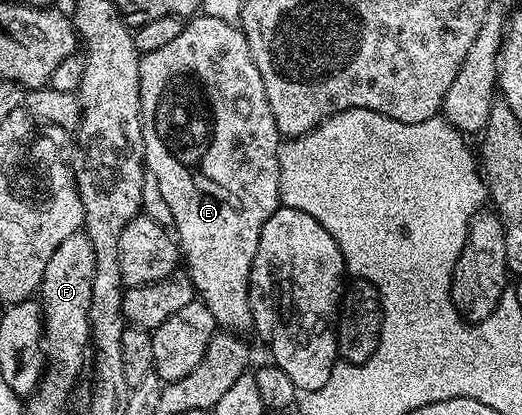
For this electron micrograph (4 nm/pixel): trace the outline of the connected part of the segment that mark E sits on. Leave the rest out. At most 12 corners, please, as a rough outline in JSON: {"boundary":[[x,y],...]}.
{"boundary":[[239,25],[140,60],[144,165],[199,301],[251,331],[282,135]]}

